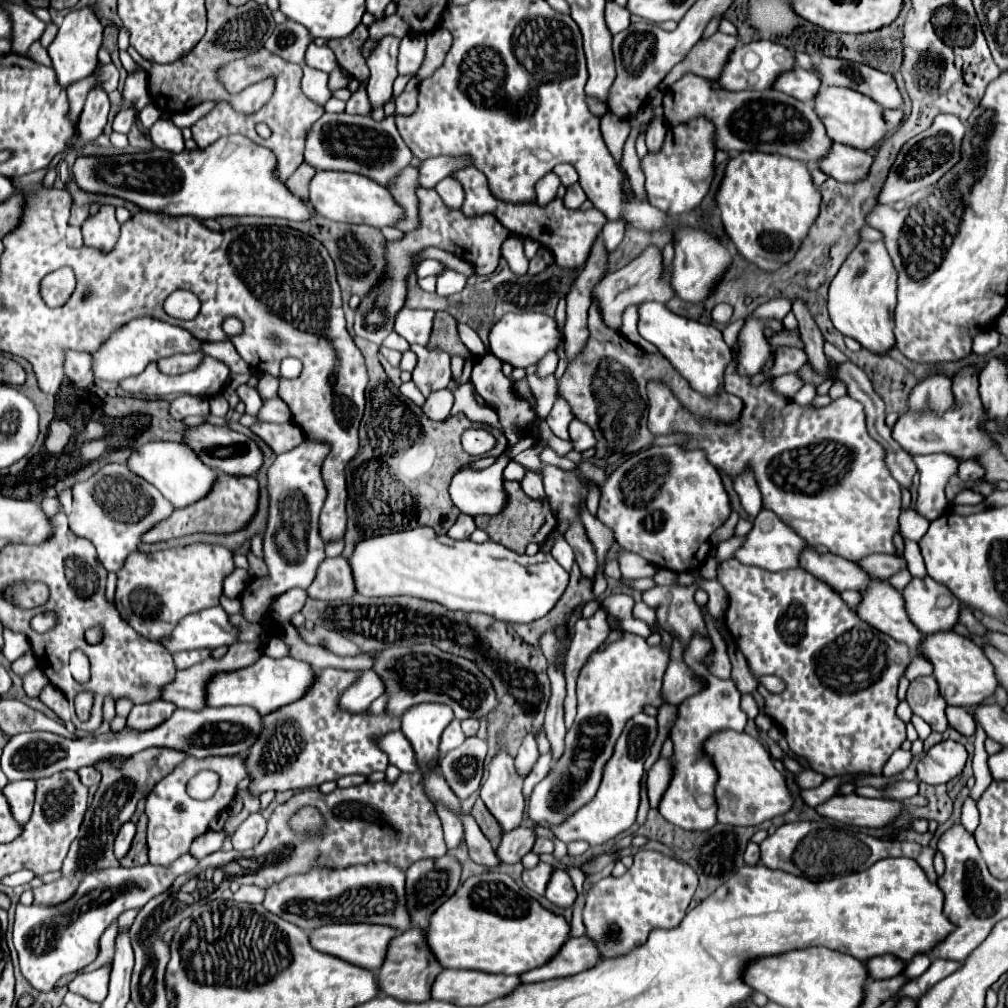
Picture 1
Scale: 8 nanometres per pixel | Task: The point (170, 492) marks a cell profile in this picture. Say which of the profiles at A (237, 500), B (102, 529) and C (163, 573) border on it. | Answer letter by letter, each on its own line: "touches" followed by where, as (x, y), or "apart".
A: touches (203, 496)
B: touches (152, 484)
C: apart

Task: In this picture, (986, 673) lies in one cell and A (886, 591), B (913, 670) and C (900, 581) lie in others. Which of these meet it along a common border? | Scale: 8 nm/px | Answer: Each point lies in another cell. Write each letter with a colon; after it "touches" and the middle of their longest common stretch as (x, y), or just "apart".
A: touches (921, 642)
B: touches (928, 660)
C: apart

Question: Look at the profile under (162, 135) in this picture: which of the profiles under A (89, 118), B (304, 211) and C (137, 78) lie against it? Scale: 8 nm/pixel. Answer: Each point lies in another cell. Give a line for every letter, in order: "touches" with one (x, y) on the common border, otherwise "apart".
A: apart
B: touches (169, 150)
C: apart

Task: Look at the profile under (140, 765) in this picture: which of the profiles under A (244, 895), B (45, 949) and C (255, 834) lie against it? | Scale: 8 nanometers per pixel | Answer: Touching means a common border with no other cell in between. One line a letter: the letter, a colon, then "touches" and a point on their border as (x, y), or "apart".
A: apart
B: touches (73, 894)
C: apart

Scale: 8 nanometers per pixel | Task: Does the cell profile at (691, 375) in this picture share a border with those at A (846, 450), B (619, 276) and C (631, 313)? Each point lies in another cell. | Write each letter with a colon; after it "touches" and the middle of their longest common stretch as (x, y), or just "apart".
A: touches (724, 375)
B: touches (653, 301)
C: touches (640, 334)

